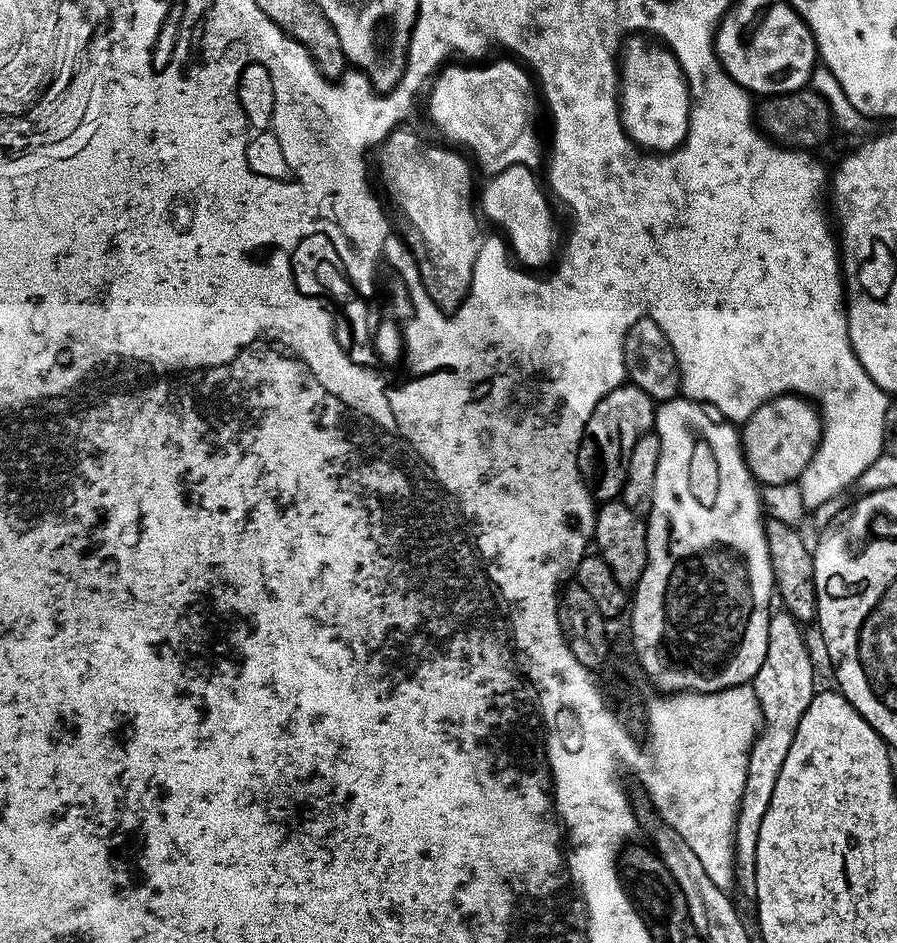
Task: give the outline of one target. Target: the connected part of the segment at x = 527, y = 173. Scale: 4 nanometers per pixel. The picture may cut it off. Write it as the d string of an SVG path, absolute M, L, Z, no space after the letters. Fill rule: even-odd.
M509 164L501 167L500 171L493 172L487 177L484 189L479 189L478 202L486 214L496 216L508 232L512 232L512 240L516 240L516 252L528 260L528 264L540 264L540 260L548 260L548 248L552 248L552 224L548 224L550 206L545 189L540 189L540 184L536 181L536 176L532 173L533 169L527 164Z

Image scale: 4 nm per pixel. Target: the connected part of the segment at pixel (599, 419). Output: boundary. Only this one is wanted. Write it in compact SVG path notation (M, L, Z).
M631 382L619 384L604 395L598 406L594 406L584 427L578 450L580 473L593 501L614 500L623 493L634 442L638 442L641 434L653 431L655 422L656 409L650 394L646 394L646 390L638 390L638 386Z

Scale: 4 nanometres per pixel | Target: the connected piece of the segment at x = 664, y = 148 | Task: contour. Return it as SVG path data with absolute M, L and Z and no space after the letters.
M648 38L629 39L622 48L622 79L618 84L618 95L620 121L640 148L650 152L673 152L686 138L688 82L679 62L667 48Z

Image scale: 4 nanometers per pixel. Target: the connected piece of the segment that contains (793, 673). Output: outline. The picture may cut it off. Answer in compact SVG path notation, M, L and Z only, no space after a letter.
M776 610L768 618L768 641L766 642L766 658L762 658L762 666L758 666L758 674L751 680L752 689L758 694L761 726L756 733L756 741L748 755L746 766L746 786L742 790L740 805L736 811L736 829L734 830L734 867L736 868L735 887L748 898L756 894L756 858L758 856L758 830L762 830L762 818L766 818L766 810L770 806L770 798L774 798L774 786L778 783L778 774L782 770L782 762L786 762L786 754L790 750L790 742L794 742L794 734L798 730L798 722L802 722L802 714L806 714L806 706L810 706L813 696L818 691L816 672L812 669L812 656L808 653L808 644L804 641L801 625L788 612Z

